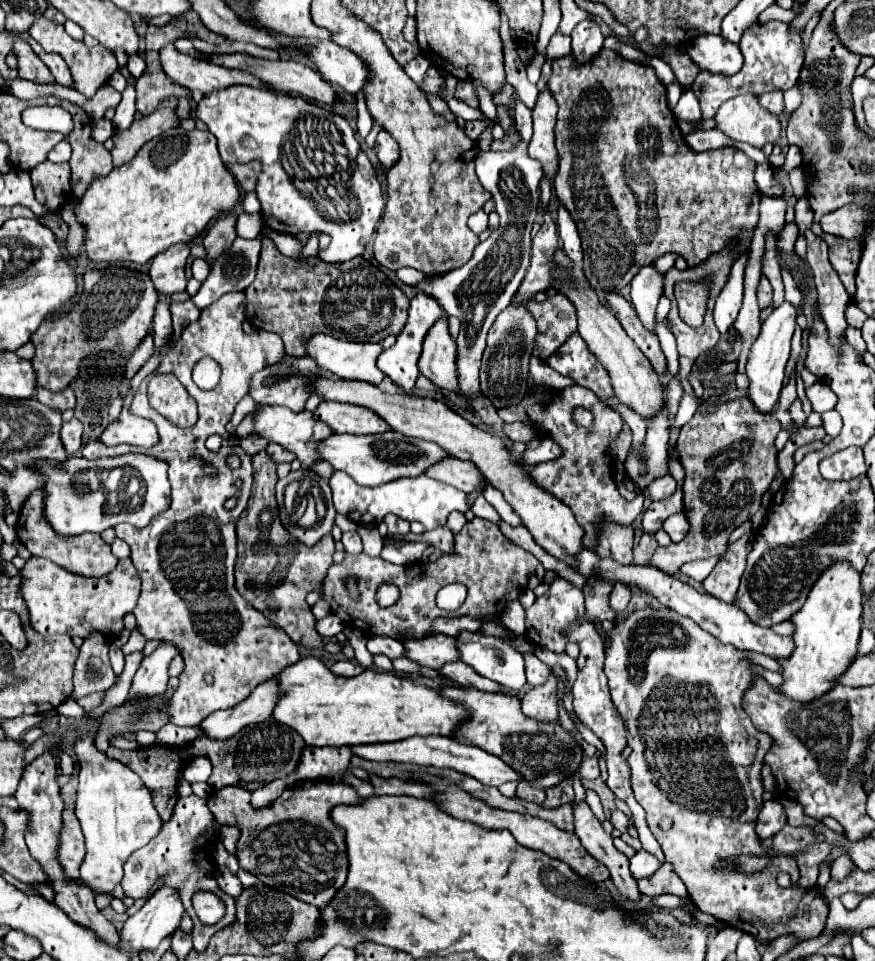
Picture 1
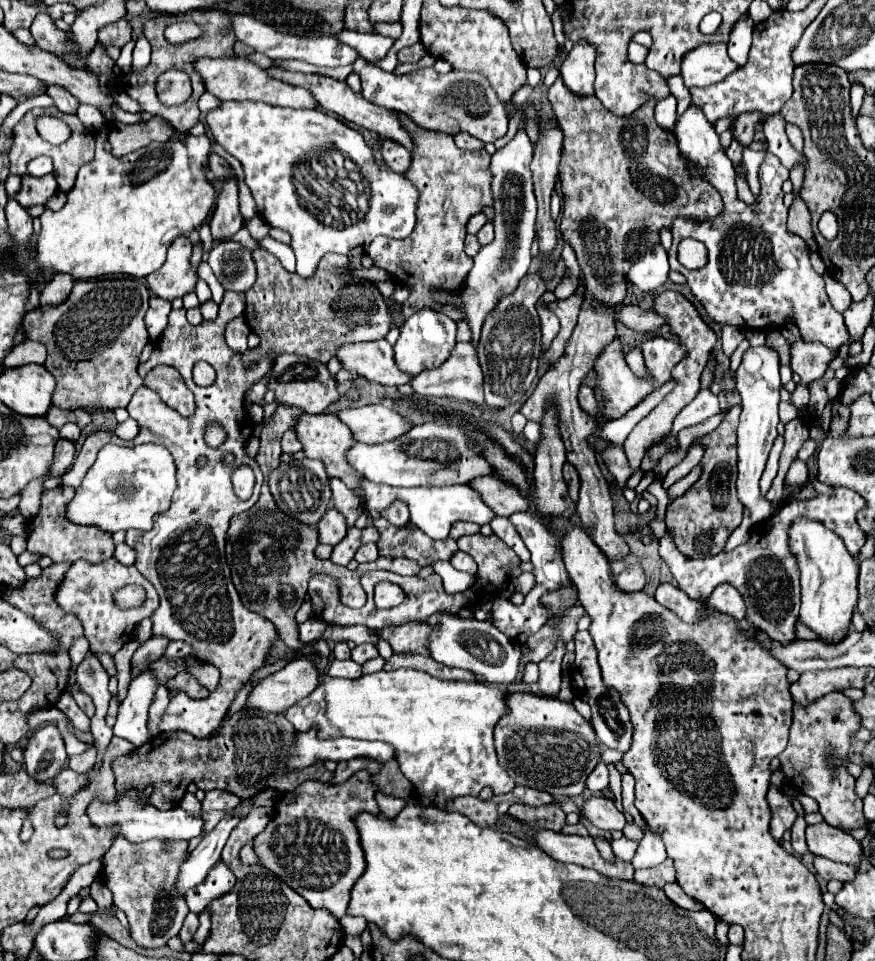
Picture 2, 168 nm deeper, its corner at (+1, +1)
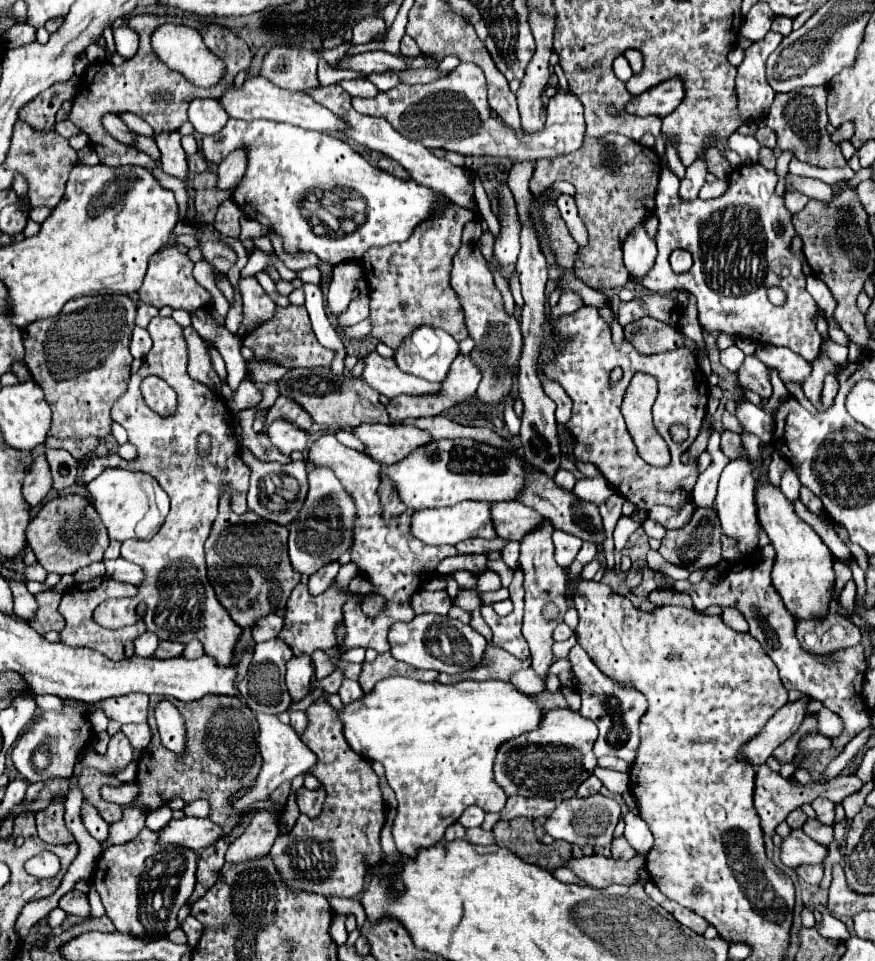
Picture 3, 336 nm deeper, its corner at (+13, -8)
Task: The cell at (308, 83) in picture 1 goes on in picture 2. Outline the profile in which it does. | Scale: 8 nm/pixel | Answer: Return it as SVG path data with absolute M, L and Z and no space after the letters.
M305 74L307 82L303 84L311 94L313 98L317 100L317 104L321 106L321 110L329 110L329 112L335 112L337 116L341 116L343 120L347 122L355 122L367 130L373 130L385 138L391 138L391 140L397 140L399 144L403 144L407 150L411 150L411 138L409 134L399 126L399 120L397 120L397 112L393 110L387 110L387 108L381 108L381 106L375 106L371 104L369 100L365 100L361 94L355 94L347 82L341 82L341 80L335 80L335 78L329 78L329 76L317 76L317 74Z

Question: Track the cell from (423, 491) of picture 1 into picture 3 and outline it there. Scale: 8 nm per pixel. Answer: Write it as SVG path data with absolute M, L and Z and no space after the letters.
M463 501L459 505L447 507L447 509L421 509L415 511L413 523L411 523L413 537L419 537L427 545L457 545L459 541L481 537L481 539L495 539L495 527L491 519L491 505L483 501Z

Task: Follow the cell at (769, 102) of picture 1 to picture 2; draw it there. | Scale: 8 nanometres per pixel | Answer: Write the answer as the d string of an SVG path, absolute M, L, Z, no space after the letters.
M753 110L753 112L743 112L737 116L735 120L735 138L749 146L753 142L753 134L755 134L755 126L761 124L765 120L765 114L759 112L759 110Z

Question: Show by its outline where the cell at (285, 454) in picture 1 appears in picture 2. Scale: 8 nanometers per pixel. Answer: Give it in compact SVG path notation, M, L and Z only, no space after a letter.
M287 430L287 432L283 434L281 448L283 448L285 454L295 454L295 452L301 450L301 444L299 444L299 440L295 438L295 432L293 432L293 430Z

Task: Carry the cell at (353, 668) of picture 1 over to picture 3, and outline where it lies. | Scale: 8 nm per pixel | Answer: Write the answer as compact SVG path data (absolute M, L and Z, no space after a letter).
M345 679L343 685L341 685L341 689L339 689L339 697L341 697L341 701L347 705L347 703L357 701L359 697L363 697L363 691L361 691L361 687L359 687L357 681Z

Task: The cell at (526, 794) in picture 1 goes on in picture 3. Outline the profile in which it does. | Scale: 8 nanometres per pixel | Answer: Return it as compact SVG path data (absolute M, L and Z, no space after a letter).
M509 797L505 809L501 811L503 819L515 819L515 817L549 817L549 813L555 809L555 801L543 799L543 797Z

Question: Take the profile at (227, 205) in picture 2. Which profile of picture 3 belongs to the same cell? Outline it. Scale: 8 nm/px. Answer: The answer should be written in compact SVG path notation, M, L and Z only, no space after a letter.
M235 149L235 153L229 153L221 165L219 165L219 189L233 191L235 185L239 185L243 173L247 167L247 153L243 149Z

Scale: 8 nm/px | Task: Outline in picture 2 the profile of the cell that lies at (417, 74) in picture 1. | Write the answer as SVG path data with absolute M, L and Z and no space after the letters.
M341 30L335 34L335 38L359 52L369 62L379 62L387 56L389 48L393 46L393 38L377 36L377 34L361 34L351 30Z

